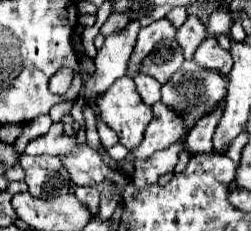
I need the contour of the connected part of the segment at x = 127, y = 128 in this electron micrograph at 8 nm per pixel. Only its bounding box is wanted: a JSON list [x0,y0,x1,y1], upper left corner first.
[97,76,153,150]

